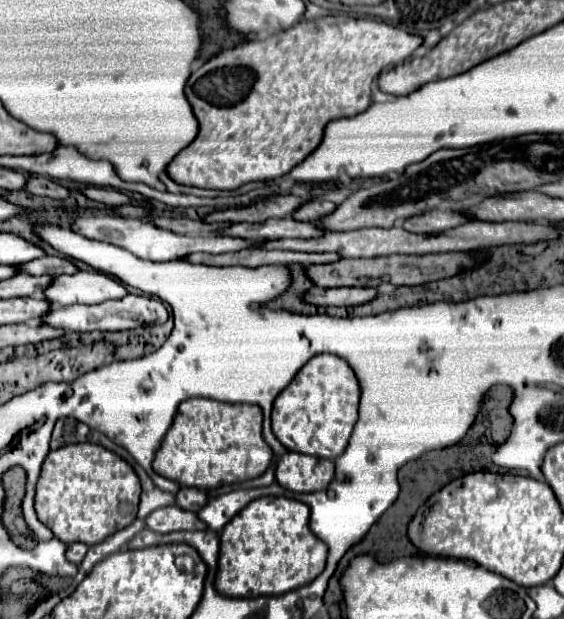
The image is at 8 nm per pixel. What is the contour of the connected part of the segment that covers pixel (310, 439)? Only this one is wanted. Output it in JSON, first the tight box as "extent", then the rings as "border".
{"extent":[271,354,359,460],"border":[[[317,354],[277,396],[271,412],[273,434],[289,452],[335,460],[347,448],[357,422],[359,394],[359,382],[345,360],[335,354]]]}

